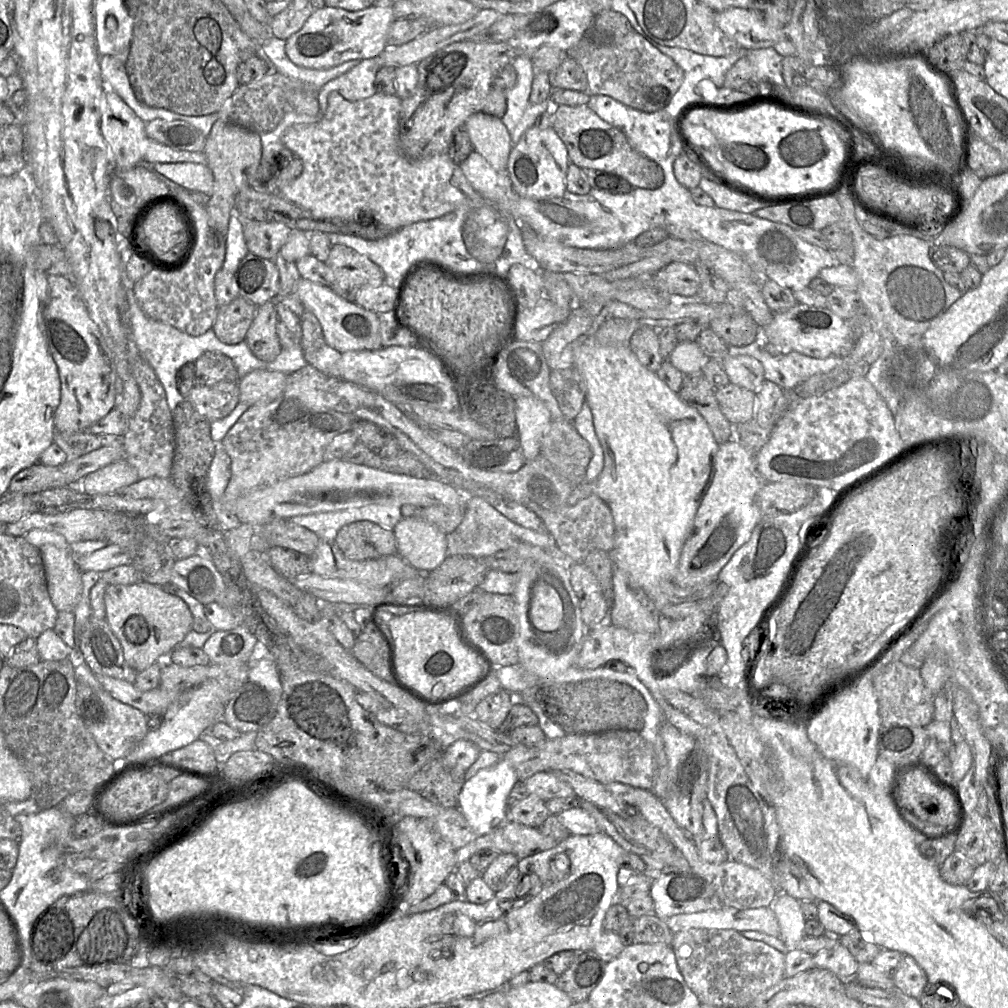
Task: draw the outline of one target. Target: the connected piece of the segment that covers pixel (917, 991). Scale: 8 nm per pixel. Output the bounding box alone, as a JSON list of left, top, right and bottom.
[892,955,928,998]

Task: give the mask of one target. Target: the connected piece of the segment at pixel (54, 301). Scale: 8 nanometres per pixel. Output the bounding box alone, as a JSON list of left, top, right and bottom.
[43,275,116,431]

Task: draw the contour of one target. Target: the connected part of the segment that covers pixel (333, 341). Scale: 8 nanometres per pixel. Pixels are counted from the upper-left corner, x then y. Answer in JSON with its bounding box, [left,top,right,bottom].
[296,278,383,353]

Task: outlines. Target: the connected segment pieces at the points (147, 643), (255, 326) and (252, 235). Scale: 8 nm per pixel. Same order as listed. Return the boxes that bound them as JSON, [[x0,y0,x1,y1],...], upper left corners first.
[[104,580,192,672],[245,301,281,362],[243,220,291,260]]

